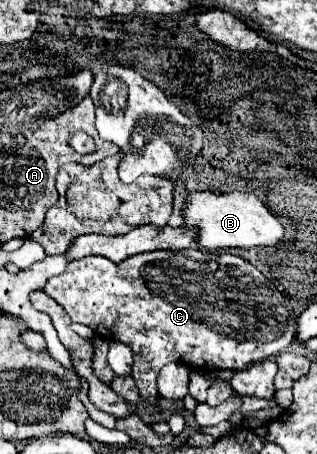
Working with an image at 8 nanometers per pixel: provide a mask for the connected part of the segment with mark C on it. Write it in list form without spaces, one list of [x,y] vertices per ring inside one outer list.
[[[199,247],[139,253],[121,263],[113,263],[105,257],[83,257],[71,261],[61,275],[51,277],[43,291],[67,311],[73,323],[87,325],[95,329],[95,335],[107,337],[109,341],[119,339],[133,349],[131,377],[137,383],[141,401],[153,415],[159,413],[157,375],[163,365],[183,363],[207,373],[215,369],[245,369],[255,361],[265,361],[267,357],[283,353],[295,339],[299,315],[295,301],[281,293],[257,267],[239,255],[227,251],[203,253]]]

